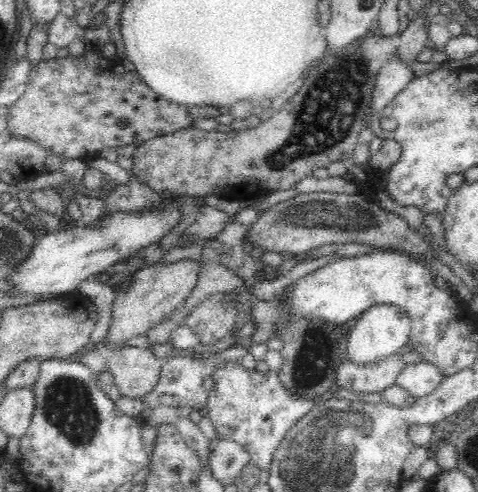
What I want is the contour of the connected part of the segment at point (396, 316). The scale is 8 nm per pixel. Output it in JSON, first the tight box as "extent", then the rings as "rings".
{"extent":[348,304,411,365],"rings":[[[390,304],[372,306],[360,314],[356,325],[348,334],[348,361],[356,365],[375,365],[392,354],[402,352],[410,340],[410,335],[411,321],[404,310]]]}

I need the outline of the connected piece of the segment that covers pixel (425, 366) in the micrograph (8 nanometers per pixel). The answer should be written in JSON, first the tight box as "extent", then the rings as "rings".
{"extent":[395,361,444,398],"rings":[[[423,361],[414,365],[407,364],[399,372],[395,383],[415,398],[422,398],[434,392],[444,377],[436,365]]]}

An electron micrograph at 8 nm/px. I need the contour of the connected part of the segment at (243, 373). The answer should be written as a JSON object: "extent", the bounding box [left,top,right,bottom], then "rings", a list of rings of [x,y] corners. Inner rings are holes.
{"extent":[204,364,314,475],"rings":[[[226,364],[222,368],[216,369],[212,373],[214,378],[214,387],[210,392],[204,394],[206,407],[208,408],[208,416],[216,429],[217,438],[230,439],[240,444],[244,451],[248,451],[250,462],[254,463],[260,470],[268,475],[268,466],[272,460],[272,454],[282,439],[288,434],[288,430],[292,426],[296,426],[296,422],[300,418],[304,418],[306,414],[310,414],[314,410],[314,401],[306,400],[304,397],[296,396],[288,389],[284,389],[280,385],[278,373],[276,371],[256,371],[256,369],[246,369],[241,364]]]}

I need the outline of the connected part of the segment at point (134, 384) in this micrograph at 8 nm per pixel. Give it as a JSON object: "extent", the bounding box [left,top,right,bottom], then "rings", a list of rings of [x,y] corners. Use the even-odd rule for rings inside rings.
{"extent":[105,346,163,399],"rings":[[[126,346],[105,352],[105,356],[107,369],[123,396],[140,399],[158,384],[163,361],[150,349]]]}

